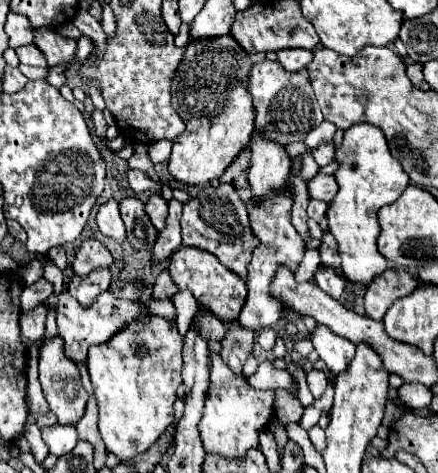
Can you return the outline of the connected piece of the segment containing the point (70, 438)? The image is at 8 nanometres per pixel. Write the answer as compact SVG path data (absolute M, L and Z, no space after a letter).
M51 425L51 427L43 427L41 429L41 437L47 443L49 451L57 457L67 455L73 451L73 447L77 445L77 431L75 425Z

